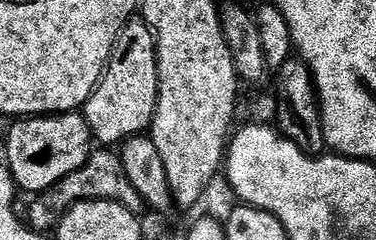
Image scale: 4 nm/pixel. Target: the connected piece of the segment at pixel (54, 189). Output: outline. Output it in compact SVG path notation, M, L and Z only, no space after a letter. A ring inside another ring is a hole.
M93 150L89 159L71 175L66 175L64 179L58 180L52 187L35 194L34 201L36 201L36 217L38 220L55 220L76 202L82 201L118 202L133 215L137 217L142 215L141 212L146 209L145 201L140 193L128 182L127 176L124 175L121 158L113 150L99 150Z

